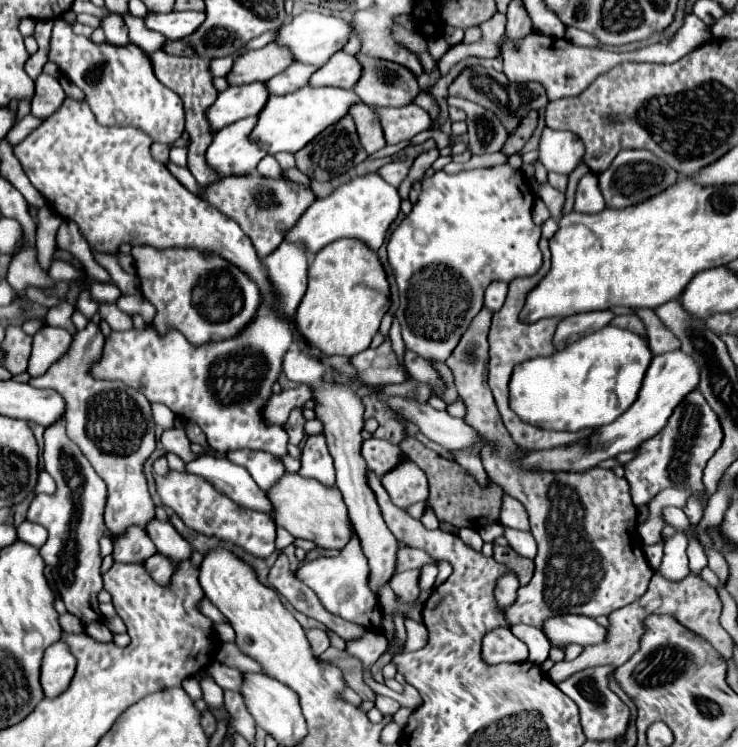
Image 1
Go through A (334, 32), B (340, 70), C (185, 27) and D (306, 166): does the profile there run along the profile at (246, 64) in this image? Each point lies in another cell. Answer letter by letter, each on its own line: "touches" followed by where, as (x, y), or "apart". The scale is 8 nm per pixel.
A: touches (288, 48)
B: apart
C: apart
D: apart

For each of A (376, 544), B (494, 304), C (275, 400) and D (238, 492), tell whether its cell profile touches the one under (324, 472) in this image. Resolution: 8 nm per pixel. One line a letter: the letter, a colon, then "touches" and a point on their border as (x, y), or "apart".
A: touches (331, 457)
B: apart
C: apart
D: apart

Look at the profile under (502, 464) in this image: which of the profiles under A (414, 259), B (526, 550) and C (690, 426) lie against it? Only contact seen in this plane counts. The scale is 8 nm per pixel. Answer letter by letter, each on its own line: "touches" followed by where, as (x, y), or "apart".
A: touches (464, 332)
B: touches (535, 543)
C: touches (630, 492)

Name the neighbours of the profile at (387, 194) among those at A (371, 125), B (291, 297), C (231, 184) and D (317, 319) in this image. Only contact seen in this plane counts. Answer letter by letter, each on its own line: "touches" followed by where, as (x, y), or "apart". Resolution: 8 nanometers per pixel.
A: apart
B: touches (299, 245)
C: touches (298, 219)
D: touches (344, 237)

